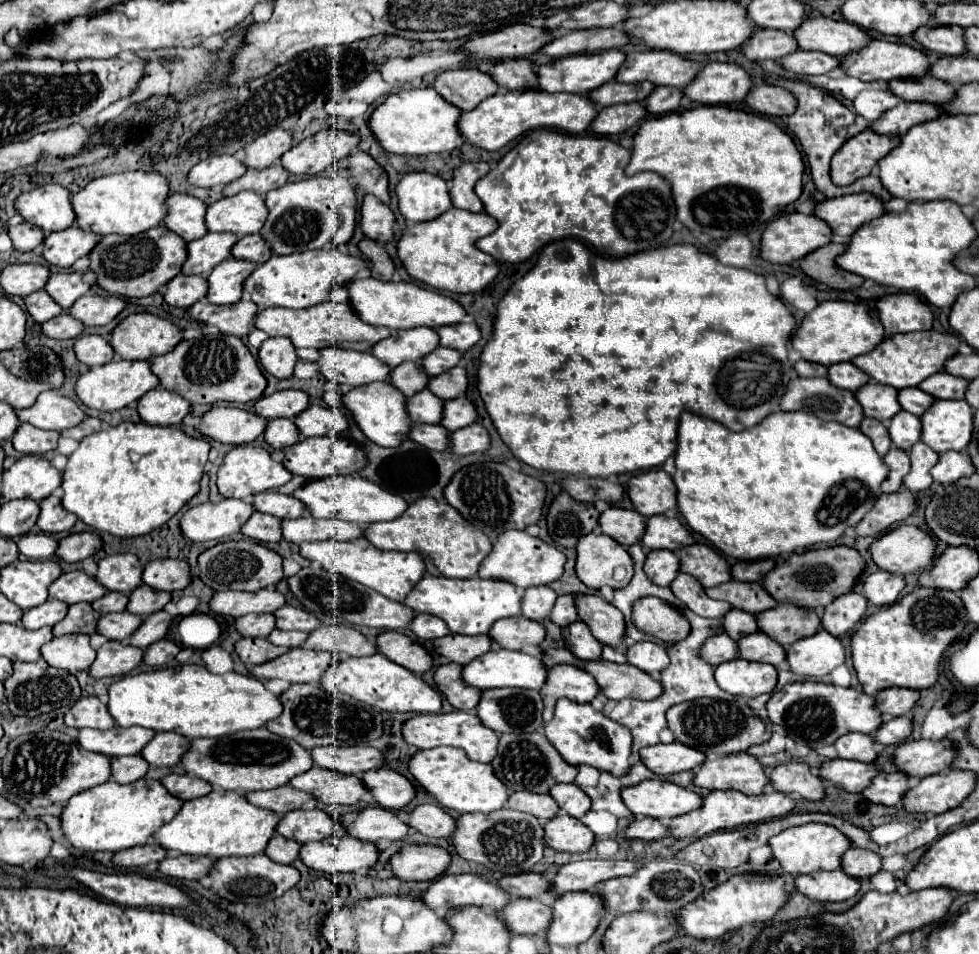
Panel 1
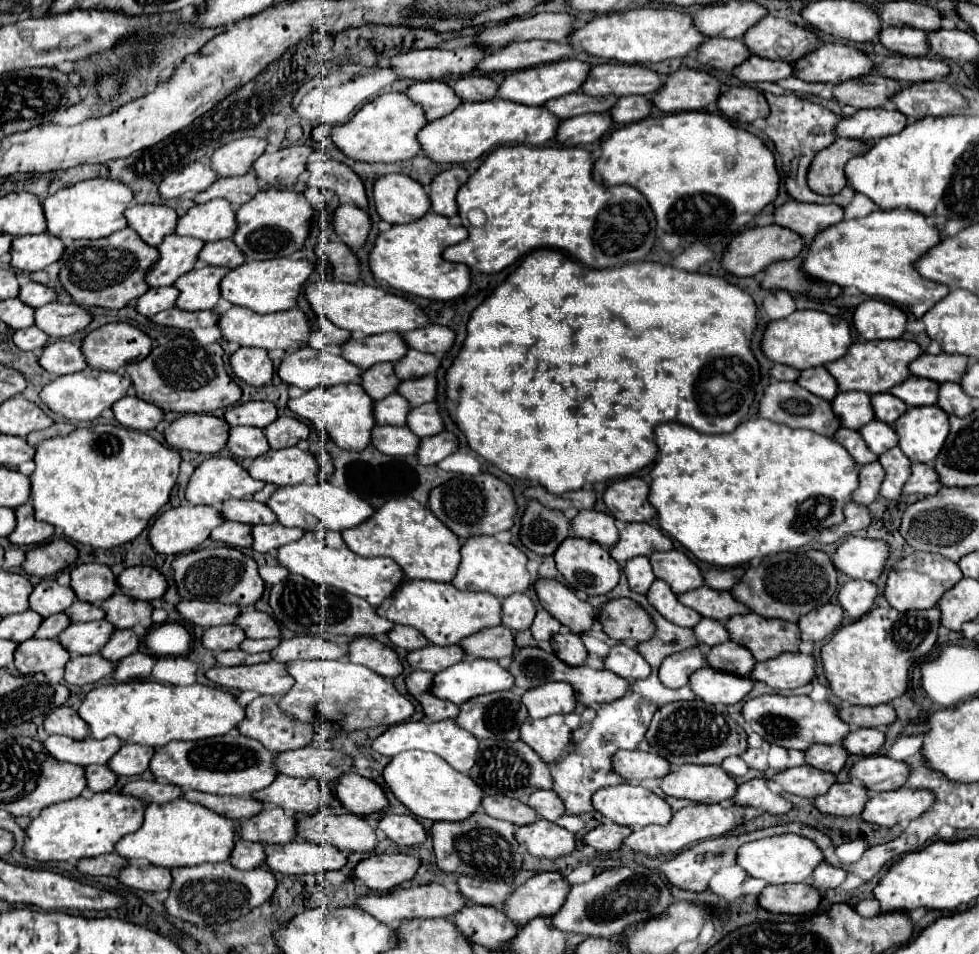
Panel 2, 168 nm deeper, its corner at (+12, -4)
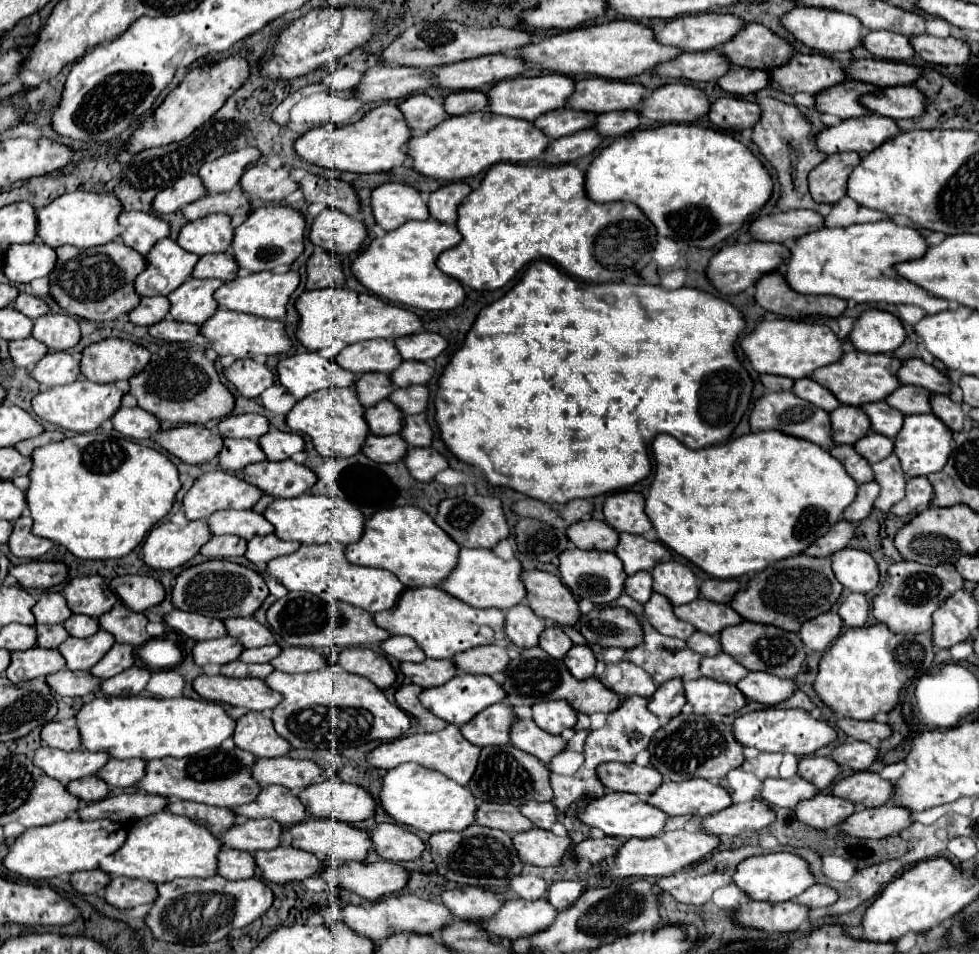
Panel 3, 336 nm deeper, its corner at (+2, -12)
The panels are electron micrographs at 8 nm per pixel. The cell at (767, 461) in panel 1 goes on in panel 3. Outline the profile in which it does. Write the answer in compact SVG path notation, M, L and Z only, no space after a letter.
M757 431L703 449L687 449L675 437L661 433L651 449L657 473L647 495L645 513L667 547L717 579L737 579L751 571L763 571L771 561L801 555L841 519L843 511L855 501L859 487L829 451L775 431Z

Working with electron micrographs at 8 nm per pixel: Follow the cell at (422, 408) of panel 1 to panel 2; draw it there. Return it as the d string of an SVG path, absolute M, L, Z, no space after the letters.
M391 393L373 403L373 419L377 425L405 425L405 413L409 413L409 403L399 393Z

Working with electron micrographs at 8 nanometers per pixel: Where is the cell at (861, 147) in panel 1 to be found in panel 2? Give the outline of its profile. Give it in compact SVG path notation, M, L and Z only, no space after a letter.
M835 139L833 145L825 147L811 161L807 183L819 195L835 195L845 187L843 167L851 157L863 155L873 141L857 141L857 139Z

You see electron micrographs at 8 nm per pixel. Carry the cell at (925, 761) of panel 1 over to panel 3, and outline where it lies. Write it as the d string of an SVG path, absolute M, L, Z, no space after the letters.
M857 771L851 777L843 777L833 785L837 797L849 799L859 807L879 807L893 797L893 783L879 773Z

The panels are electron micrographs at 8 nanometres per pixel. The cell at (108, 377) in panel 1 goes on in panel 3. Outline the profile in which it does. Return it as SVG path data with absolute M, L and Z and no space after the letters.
M77 379L69 385L59 385L59 387L41 391L39 395L33 397L31 405L33 405L33 411L49 423L55 423L75 433L89 433L89 431L95 431L103 421L113 417L113 413L121 407L121 397L123 393L115 387L115 383L95 385L93 381Z

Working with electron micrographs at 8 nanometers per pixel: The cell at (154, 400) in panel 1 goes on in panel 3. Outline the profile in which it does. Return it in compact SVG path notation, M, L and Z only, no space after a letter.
M121 407L111 421L113 427L129 439L149 439L161 431L159 419L141 407Z

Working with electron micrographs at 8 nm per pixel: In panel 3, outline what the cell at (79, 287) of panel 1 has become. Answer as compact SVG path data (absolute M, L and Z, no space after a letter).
M27 293L19 295L19 297L15 299L13 307L15 307L17 311L25 313L25 315L27 315L27 317L31 317L31 319L37 319L37 317L41 317L41 315L47 315L47 313L49 313L49 305L47 305L41 297L27 295Z

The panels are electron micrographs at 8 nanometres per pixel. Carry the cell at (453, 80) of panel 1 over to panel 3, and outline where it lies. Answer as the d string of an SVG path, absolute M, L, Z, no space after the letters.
M417 93L417 95L407 97L399 105L399 109L403 111L403 115L415 135L427 133L429 129L433 129L435 125L443 123L449 117L449 113L443 109L443 101L435 99L427 93Z

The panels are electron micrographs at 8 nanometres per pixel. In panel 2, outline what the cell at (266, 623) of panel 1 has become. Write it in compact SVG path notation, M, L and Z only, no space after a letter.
M221 625L221 627L205 629L201 637L201 645L213 653L219 653L229 649L239 649L243 639L245 639L245 633L241 633L241 629L233 625Z

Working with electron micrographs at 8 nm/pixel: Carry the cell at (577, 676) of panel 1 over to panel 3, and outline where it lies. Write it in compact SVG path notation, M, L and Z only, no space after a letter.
M539 701L533 705L533 721L547 733L559 735L577 723L577 713L567 701Z

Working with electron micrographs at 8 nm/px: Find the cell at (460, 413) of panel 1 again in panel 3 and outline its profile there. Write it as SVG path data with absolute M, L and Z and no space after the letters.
M425 413L419 415L407 415L405 425L401 429L401 437L411 445L411 447L429 447L433 441L433 429L427 421Z

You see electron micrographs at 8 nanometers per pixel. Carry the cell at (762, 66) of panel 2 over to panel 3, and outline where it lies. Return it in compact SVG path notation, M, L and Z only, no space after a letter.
M733 67L731 73L725 73L717 83L731 95L753 95L771 85L771 75L765 69L747 69Z

